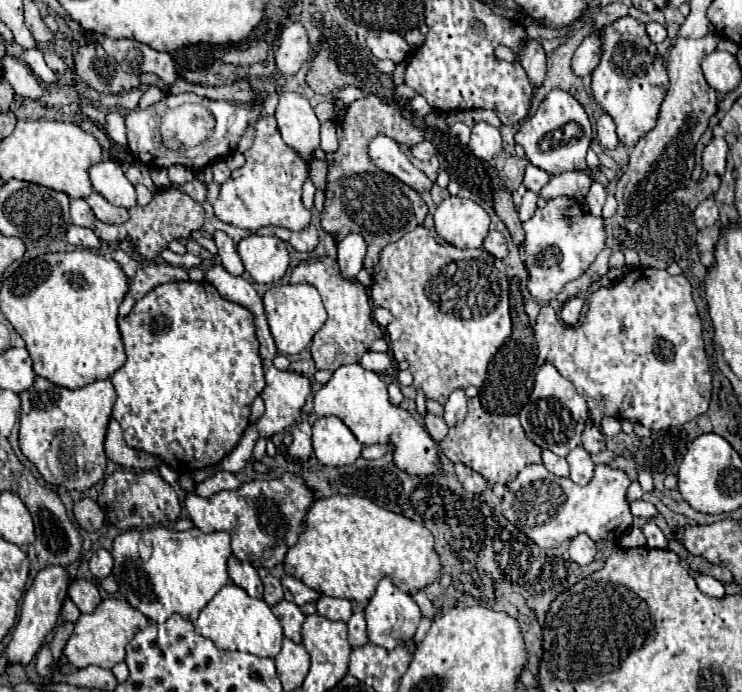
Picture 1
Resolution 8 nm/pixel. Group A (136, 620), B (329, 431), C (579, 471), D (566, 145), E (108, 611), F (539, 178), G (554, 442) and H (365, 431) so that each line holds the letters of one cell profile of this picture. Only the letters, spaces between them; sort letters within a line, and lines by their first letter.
A E
B
C
D
F
G
H

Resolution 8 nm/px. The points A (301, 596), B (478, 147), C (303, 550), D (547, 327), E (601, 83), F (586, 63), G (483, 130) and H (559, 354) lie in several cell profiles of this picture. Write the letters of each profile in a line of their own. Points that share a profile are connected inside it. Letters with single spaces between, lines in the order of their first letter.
A
B G
C
D H
E
F

